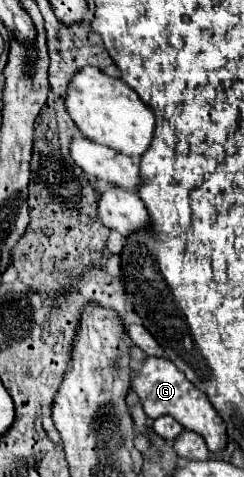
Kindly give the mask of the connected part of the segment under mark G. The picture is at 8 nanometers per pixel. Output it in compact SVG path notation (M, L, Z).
M147 356L143 360L143 364L137 370L131 372L131 386L133 386L133 392L139 396L147 418L155 420L155 418L165 416L165 414L173 416L183 428L201 434L211 452L217 452L217 450L225 448L225 444L227 444L225 420L213 408L207 394L201 392L195 384L191 384L187 380L187 376L171 360L157 358L157 356Z

